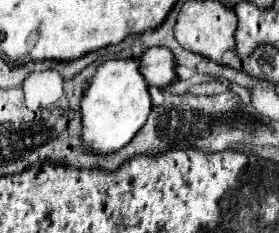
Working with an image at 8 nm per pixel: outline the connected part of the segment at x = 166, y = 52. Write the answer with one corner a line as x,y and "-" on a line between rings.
152,47
140,57
140,73
148,79
150,85
158,89
168,87
176,75
176,59
170,49
166,47

